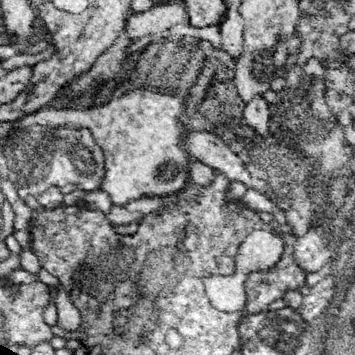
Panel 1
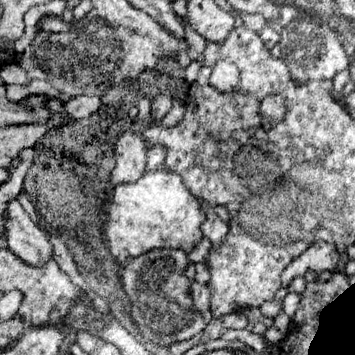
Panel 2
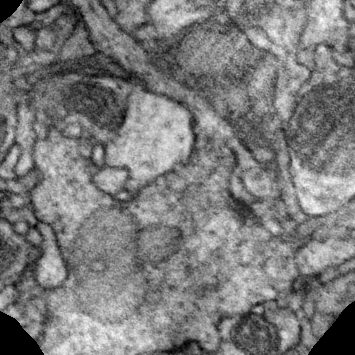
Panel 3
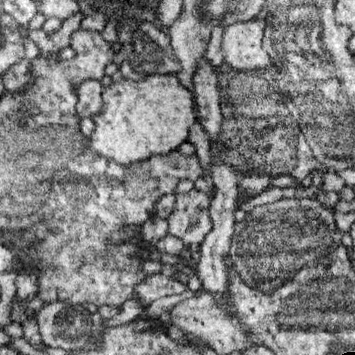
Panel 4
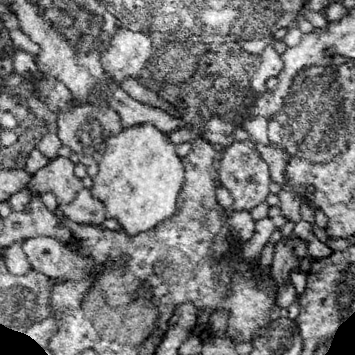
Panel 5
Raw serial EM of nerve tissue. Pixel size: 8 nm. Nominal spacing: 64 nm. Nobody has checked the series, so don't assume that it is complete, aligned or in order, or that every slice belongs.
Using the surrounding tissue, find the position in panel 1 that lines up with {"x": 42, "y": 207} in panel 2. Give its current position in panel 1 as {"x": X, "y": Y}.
{"x": 163, "y": 49}

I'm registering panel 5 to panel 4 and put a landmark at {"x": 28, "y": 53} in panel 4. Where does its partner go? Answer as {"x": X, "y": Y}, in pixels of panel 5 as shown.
{"x": 23, "y": 237}

